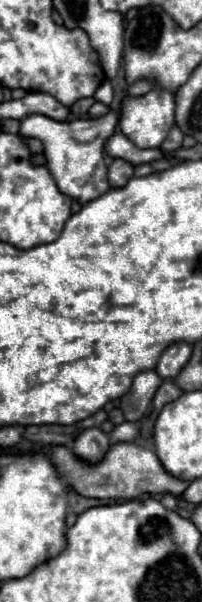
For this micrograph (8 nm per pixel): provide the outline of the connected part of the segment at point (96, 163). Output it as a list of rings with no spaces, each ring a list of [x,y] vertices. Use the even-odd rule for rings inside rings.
[[[111,110],[101,118],[77,118],[71,122],[57,122],[43,114],[31,114],[19,120],[19,134],[23,138],[39,138],[45,146],[47,168],[53,174],[59,190],[73,200],[85,204],[109,190],[107,182],[107,166],[103,162],[103,146],[107,138],[113,136],[119,124],[121,110]]]

